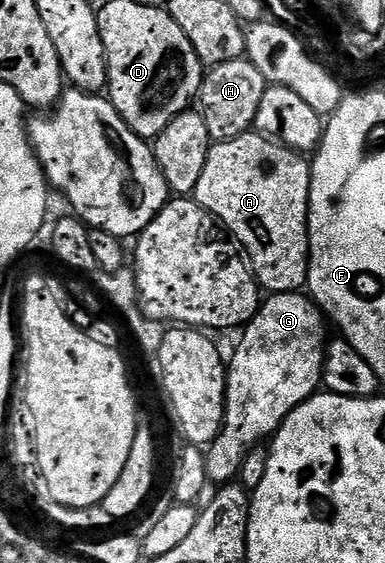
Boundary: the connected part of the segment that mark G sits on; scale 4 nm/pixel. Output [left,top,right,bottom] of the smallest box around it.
[205,293,327,483]

